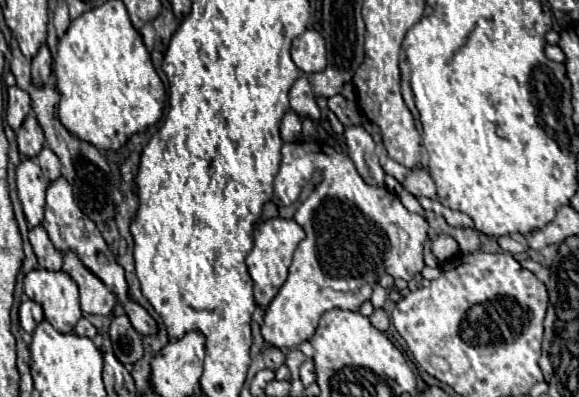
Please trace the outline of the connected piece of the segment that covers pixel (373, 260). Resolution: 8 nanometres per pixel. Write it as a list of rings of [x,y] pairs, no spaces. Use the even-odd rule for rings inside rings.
[[[294,142],[282,146],[282,162],[274,180],[272,202],[278,208],[296,204],[294,222],[298,222],[306,232],[306,238],[298,244],[294,252],[288,280],[284,282],[284,286],[280,288],[280,292],[270,302],[264,314],[262,336],[268,344],[274,344],[276,348],[294,348],[300,342],[310,340],[320,316],[328,310],[340,308],[358,312],[360,306],[370,300],[372,288],[382,274],[412,280],[414,274],[424,268],[422,244],[426,240],[428,228],[424,218],[420,214],[408,212],[396,194],[390,194],[386,188],[370,186],[368,182],[364,182],[350,156],[336,152],[326,142]],[[314,170],[322,172],[322,182],[306,198],[302,198],[302,190],[310,182]]]

